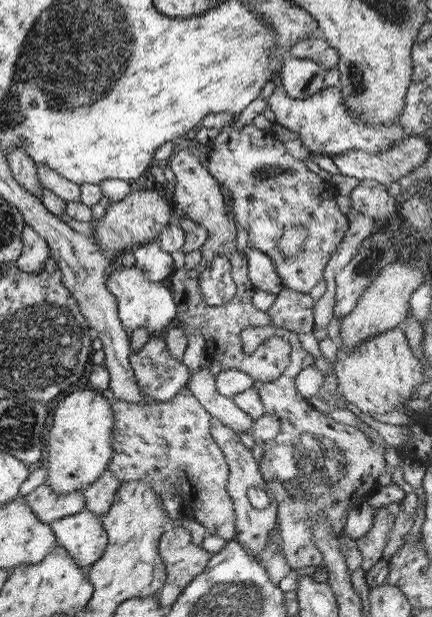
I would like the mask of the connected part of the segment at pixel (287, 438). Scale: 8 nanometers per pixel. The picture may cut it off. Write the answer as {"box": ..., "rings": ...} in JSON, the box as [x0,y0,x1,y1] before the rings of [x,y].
{"box":[257,334,387,570],"rings":[[[290,334],[290,360],[279,378],[257,387],[257,396],[265,413],[278,418],[279,434],[264,444],[259,470],[268,482],[277,502],[275,523],[287,564],[291,570],[319,566],[322,554],[313,540],[313,526],[328,522],[330,532],[338,536],[345,525],[342,511],[366,500],[377,485],[377,478],[387,472],[383,449],[372,443],[357,427],[344,425],[315,411],[295,390],[294,378],[314,360]]]}

